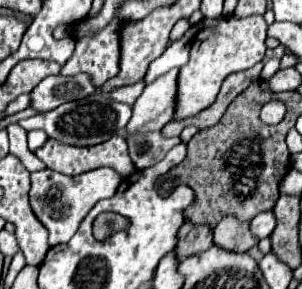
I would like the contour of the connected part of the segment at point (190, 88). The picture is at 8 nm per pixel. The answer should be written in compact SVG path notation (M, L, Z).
M223 16L215 28L199 30L191 46L191 58L179 70L173 120L185 120L189 116L199 114L201 110L205 110L215 102L221 82L229 74L247 70L257 62L261 62L265 54L265 30L267 30L267 24L263 16L249 16L249 18Z

